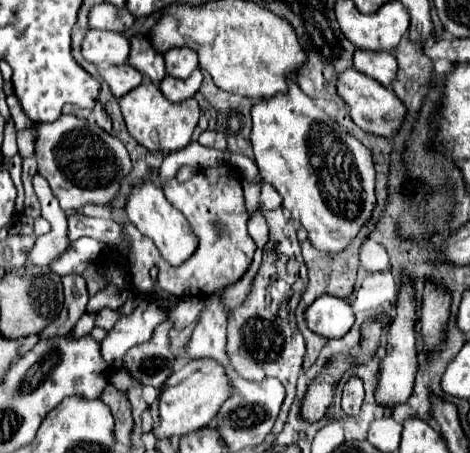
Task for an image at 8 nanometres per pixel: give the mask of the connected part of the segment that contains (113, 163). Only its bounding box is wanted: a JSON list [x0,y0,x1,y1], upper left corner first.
[33,114,131,212]

